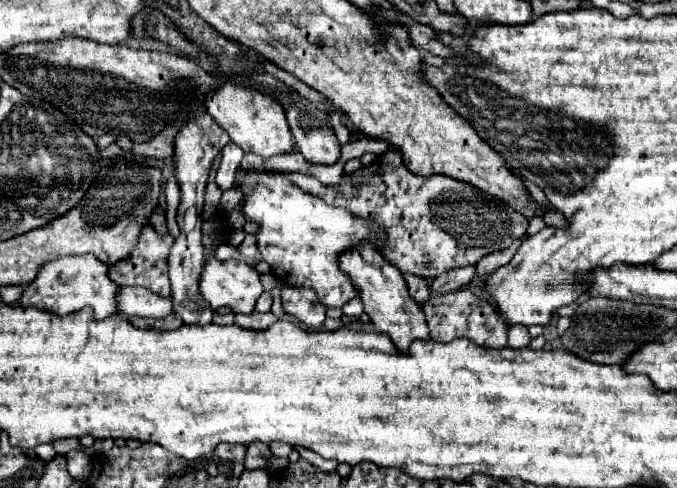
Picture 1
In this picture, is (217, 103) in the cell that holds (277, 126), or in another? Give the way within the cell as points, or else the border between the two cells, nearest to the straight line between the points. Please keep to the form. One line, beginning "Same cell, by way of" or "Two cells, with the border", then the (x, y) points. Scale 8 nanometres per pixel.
Same cell, by way of (279, 123), (255, 129), (231, 105)

